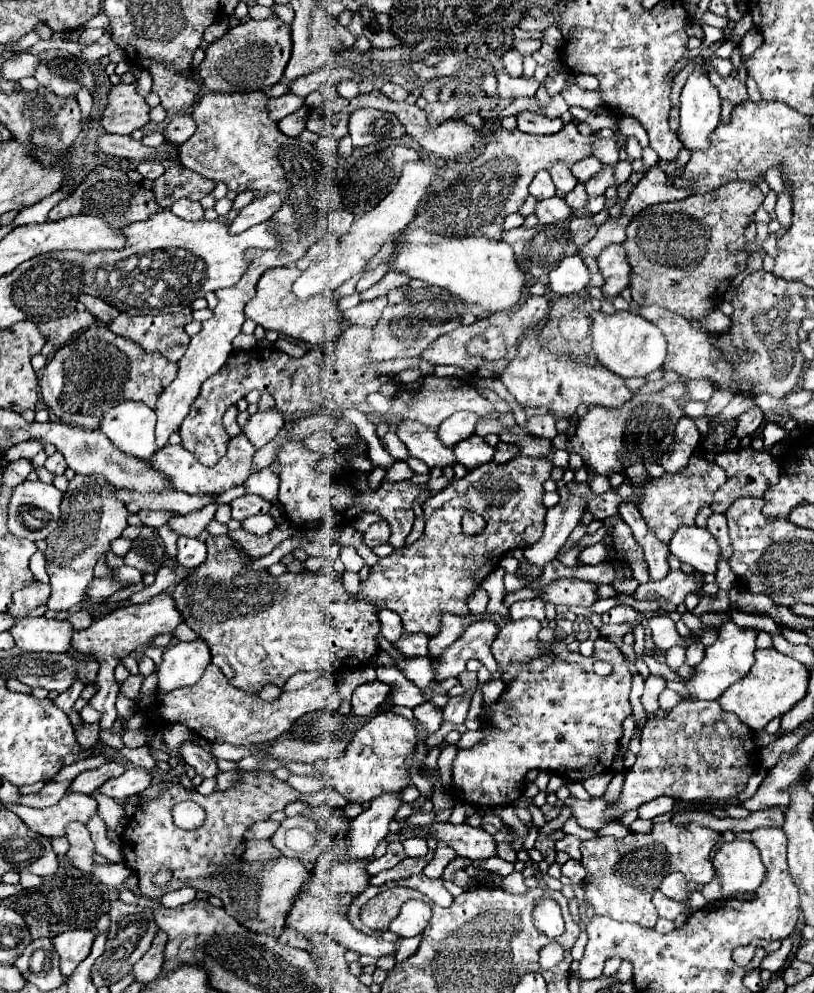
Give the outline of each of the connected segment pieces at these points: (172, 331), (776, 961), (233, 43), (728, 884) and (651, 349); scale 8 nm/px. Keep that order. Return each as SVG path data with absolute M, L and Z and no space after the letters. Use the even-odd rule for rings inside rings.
M186 307L174 315L156 317L134 317L128 313L120 313L112 323L108 323L108 329L124 339L138 343L146 351L162 351L162 355L166 355L170 361L178 361L190 341L184 331L184 325L190 321L192 307Z
M787 937L782 940L781 948L775 952L767 954L767 956L762 960L760 968L762 970L769 970L775 973L784 966L787 957L791 954L793 950L793 942L791 938Z
M270 17L264 21L248 21L240 23L224 37L214 41L206 49L206 57L200 63L198 75L210 91L222 93L250 93L250 91L266 91L264 87L272 87L280 81L286 63L292 53L292 37L290 27L280 17Z
M734 839L714 857L714 867L722 875L722 893L730 897L736 891L756 891L766 877L760 851L750 841Z
M592 311L592 347L598 363L624 379L646 377L648 373L662 369L666 359L666 339L662 331L648 319L630 311L616 311L612 315Z

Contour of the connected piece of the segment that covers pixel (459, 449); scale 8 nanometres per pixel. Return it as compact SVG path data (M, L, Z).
M472 435L470 439L464 439L452 451L454 451L456 463L464 465L468 471L480 467L482 463L488 463L492 459L492 455L494 455L494 449L488 447L484 443L484 439L478 437L478 435Z

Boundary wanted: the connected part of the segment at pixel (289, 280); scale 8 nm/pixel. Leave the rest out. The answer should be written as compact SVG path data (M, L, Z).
M296 267L268 269L256 285L256 295L246 303L246 317L256 325L262 325L266 331L272 329L312 345L336 341L342 333L342 313L336 309L332 295L314 295L308 301L296 301L290 289L298 275L300 271Z

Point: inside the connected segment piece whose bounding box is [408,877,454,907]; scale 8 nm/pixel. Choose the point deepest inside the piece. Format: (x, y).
(437, 893)

